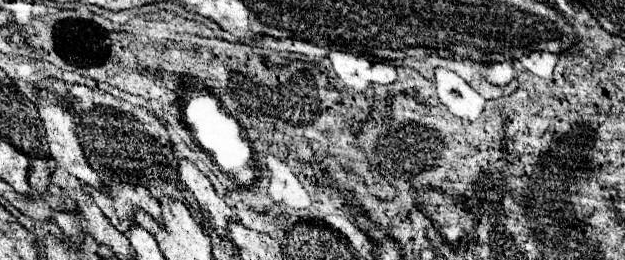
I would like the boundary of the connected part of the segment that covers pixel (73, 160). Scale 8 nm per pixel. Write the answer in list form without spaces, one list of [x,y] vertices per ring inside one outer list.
[[[39,91],[39,115],[45,123],[45,129],[47,129],[47,141],[49,141],[49,159],[47,159],[47,165],[51,171],[57,171],[57,169],[65,169],[67,173],[71,173],[73,177],[77,177],[81,183],[85,185],[91,185],[91,187],[97,187],[99,191],[105,191],[105,183],[101,181],[101,177],[97,175],[97,171],[93,171],[89,167],[89,163],[85,161],[85,155],[81,151],[81,143],[79,143],[79,137],[75,133],[75,123],[73,123],[73,115],[69,113],[67,107],[61,107],[59,105],[59,99],[49,93],[49,91]]]

